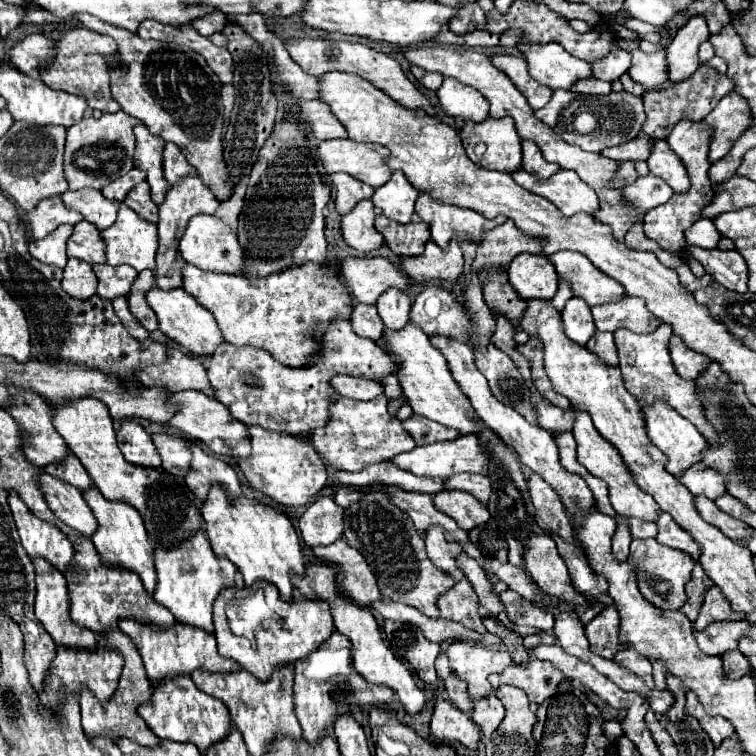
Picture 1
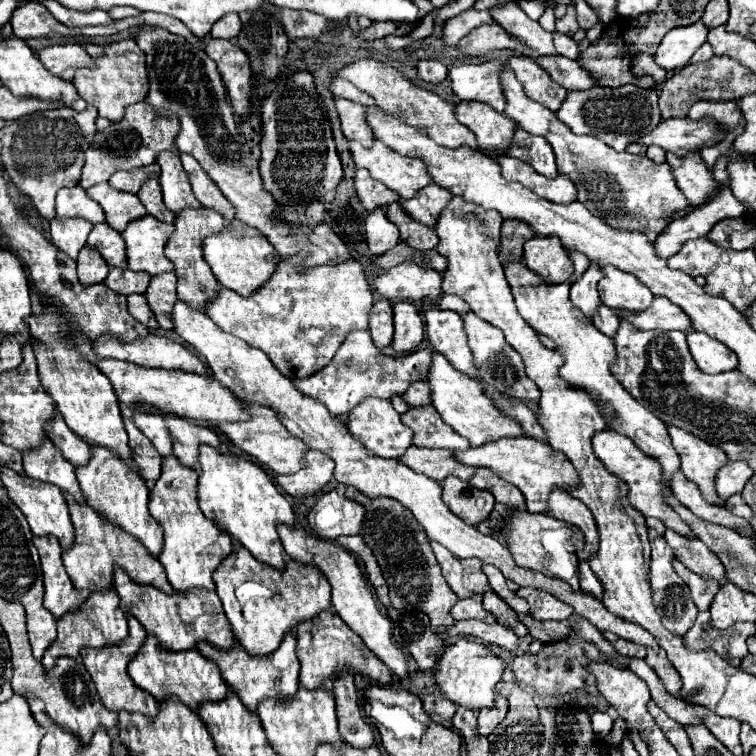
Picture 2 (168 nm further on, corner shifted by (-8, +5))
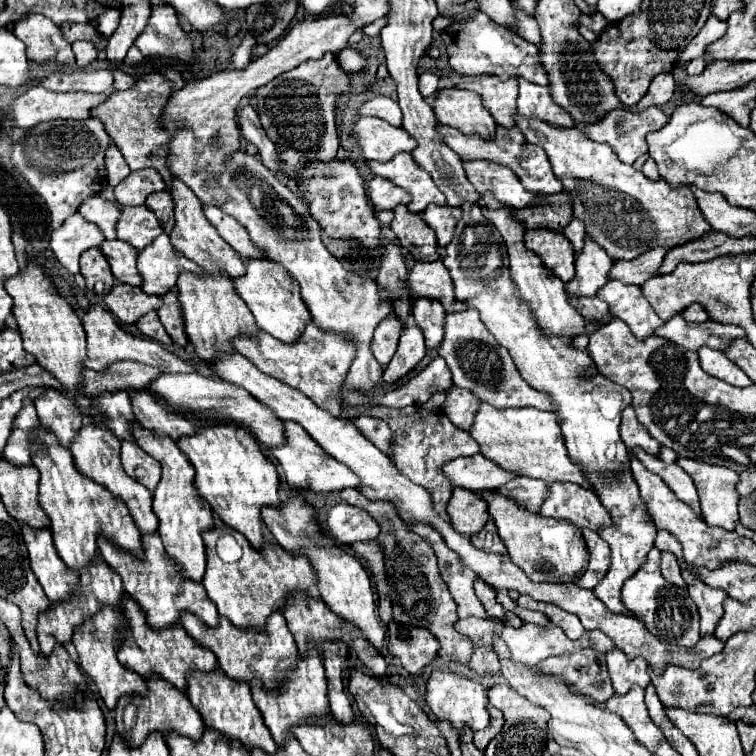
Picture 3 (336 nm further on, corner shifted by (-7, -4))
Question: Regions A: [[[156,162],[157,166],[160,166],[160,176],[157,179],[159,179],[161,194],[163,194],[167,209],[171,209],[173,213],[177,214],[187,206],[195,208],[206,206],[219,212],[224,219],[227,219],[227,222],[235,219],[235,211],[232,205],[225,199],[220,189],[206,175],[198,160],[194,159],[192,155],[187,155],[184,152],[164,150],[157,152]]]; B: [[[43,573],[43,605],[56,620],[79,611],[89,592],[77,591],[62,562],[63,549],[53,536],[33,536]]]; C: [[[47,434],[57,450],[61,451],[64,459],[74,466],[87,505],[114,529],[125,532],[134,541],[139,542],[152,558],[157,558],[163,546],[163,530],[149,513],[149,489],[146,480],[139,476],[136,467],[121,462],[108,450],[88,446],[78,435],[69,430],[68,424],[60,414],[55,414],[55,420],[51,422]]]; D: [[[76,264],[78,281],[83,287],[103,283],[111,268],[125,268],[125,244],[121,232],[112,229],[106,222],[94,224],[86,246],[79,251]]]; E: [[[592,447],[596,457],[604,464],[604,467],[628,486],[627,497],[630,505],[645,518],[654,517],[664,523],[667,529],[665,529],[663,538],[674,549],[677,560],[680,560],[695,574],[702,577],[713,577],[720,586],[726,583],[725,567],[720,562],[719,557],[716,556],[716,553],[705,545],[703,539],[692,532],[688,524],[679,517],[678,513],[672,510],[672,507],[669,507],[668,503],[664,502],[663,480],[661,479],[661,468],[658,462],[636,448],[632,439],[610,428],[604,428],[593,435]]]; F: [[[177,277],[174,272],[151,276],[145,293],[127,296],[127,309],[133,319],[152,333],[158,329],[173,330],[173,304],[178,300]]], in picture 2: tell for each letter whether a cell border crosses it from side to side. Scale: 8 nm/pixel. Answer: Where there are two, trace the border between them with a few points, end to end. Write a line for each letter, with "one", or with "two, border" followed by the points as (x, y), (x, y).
A: two, border (179, 152), (179, 158), (187, 177), (188, 185), (201, 205)
B: one
C: two, border (91, 447), (89, 460), (86, 464), (74, 467)
D: two, border (86, 246), (93, 248), (110, 268)
E: two, border (667, 528), (672, 528), (681, 534), (694, 535)
F: two, border (143, 293), (151, 311), (159, 328)

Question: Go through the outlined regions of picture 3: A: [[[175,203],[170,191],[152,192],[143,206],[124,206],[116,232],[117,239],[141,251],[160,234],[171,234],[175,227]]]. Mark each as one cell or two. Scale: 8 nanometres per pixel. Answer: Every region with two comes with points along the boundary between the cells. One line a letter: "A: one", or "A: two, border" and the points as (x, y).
A: two, border (143, 205), (146, 205), (154, 213), (164, 232)

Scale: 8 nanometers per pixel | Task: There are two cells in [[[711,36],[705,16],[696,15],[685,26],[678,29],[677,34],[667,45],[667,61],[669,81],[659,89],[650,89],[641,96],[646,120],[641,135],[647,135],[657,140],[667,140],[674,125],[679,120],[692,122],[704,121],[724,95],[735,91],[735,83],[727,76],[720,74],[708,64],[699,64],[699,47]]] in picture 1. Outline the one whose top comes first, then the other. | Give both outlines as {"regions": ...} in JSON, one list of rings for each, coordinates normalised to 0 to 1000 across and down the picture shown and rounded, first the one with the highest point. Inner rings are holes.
{"regions":[[[[921,20],[906,34],[897,38],[896,45],[882,60],[884,99],[888,110],[899,110],[913,103],[925,85],[925,62],[940,48],[933,21]]],[[[937,85],[926,86],[923,93],[903,108],[881,111],[872,118],[856,119],[848,127],[854,149],[848,179],[856,179],[869,185],[882,185],[898,159],[931,160],[937,149],[942,148],[950,135],[958,130],[958,126],[970,120],[972,120],[972,110],[962,101],[962,97],[952,98]]]]}

